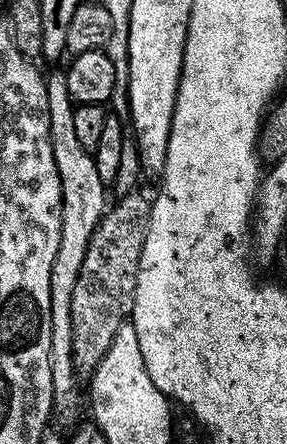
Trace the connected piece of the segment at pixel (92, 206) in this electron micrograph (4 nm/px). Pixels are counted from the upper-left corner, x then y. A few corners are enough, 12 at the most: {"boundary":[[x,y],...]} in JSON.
{"boundary":[[65,71],[46,76],[60,174],[52,262],[50,369],[55,421],[84,396],[72,358],[72,290],[107,211],[108,185],[80,146]]}

